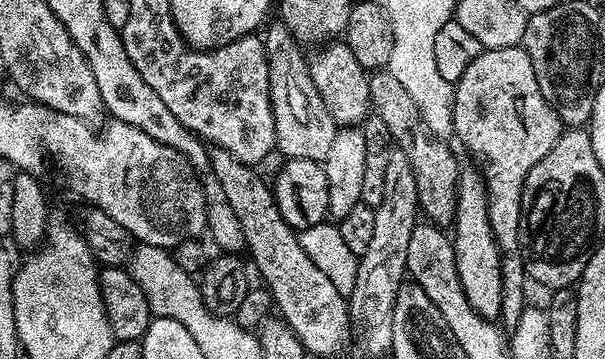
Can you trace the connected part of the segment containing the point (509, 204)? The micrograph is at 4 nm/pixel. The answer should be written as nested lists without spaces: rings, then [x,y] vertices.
[[[520,46],[501,47],[500,49],[484,49],[477,55],[477,59],[473,59],[473,63],[469,63],[469,67],[465,70],[465,75],[461,75],[461,79],[454,82],[455,102],[453,103],[453,133],[459,141],[475,156],[474,164],[478,166],[483,174],[483,180],[487,183],[487,202],[489,203],[489,225],[493,231],[493,239],[499,248],[499,258],[501,259],[501,279],[503,280],[503,298],[501,299],[501,325],[504,330],[512,331],[517,327],[517,321],[521,319],[525,308],[527,293],[523,288],[529,285],[527,275],[527,263],[525,260],[524,250],[521,248],[521,242],[524,240],[523,232],[523,184],[529,175],[529,171],[533,171],[533,167],[537,167],[537,163],[541,163],[541,159],[545,159],[545,155],[549,155],[549,151],[553,151],[553,143],[557,143],[557,139],[565,132],[565,126],[562,119],[557,115],[557,111],[553,111],[553,107],[545,99],[545,95],[541,95],[541,87],[537,87],[537,75],[533,75],[533,63],[529,59],[529,55]]]

